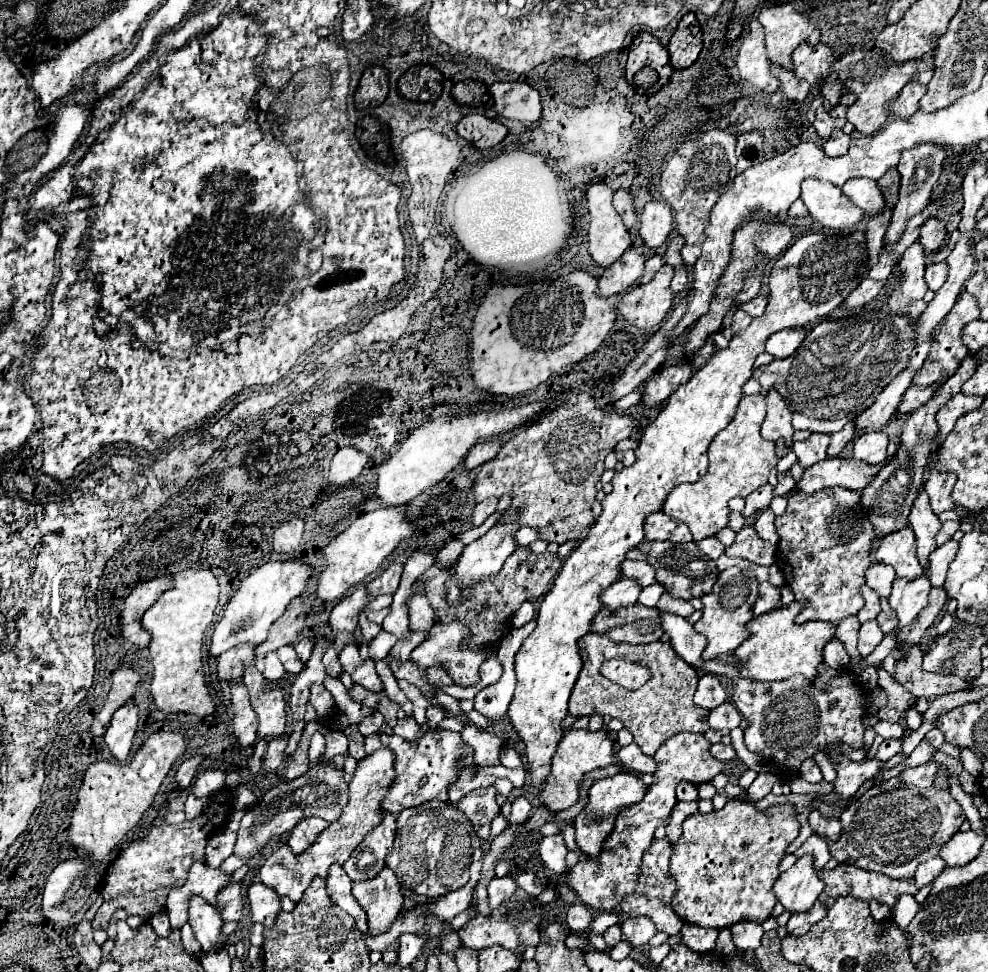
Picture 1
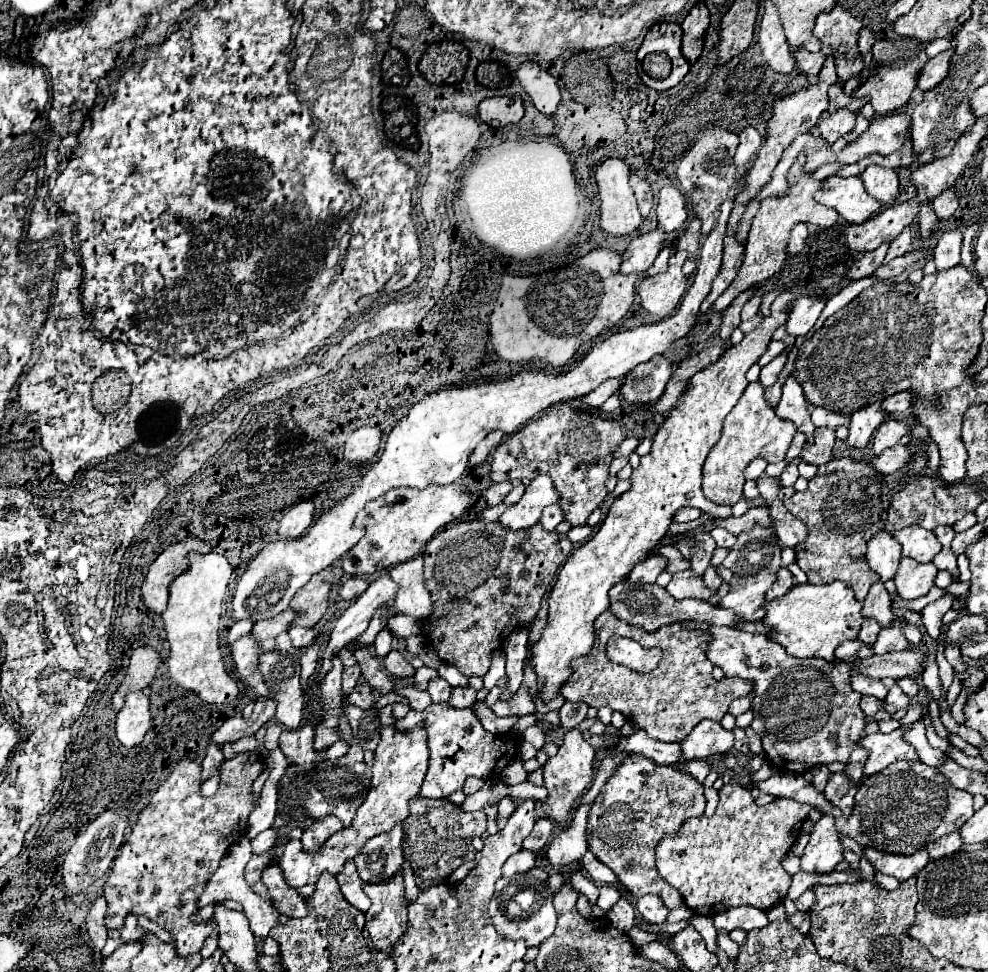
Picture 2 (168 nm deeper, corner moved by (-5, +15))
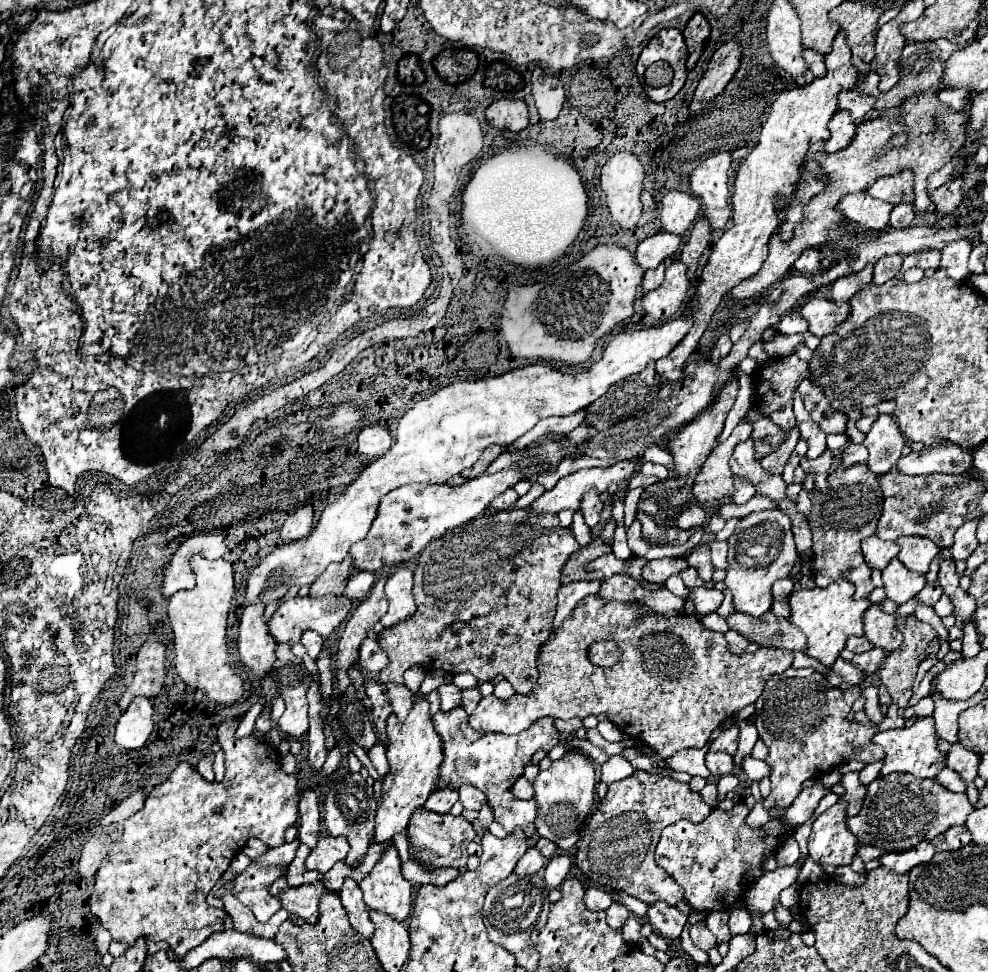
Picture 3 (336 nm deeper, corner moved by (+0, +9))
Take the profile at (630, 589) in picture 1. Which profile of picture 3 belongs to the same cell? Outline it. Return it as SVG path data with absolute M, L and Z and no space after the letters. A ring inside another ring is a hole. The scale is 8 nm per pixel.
M673 557L673 559L657 559L647 561L647 565L641 569L641 581L645 583L663 583L673 573L679 573L687 567L685 557Z

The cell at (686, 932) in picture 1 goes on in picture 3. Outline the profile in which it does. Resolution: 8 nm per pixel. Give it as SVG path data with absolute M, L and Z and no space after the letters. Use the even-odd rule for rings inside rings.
M733 909L729 915L729 929L733 935L749 933L751 929L751 915L745 909Z

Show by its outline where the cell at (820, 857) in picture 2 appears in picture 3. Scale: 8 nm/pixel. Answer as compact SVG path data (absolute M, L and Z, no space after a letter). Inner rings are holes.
M837 801L829 811L821 813L815 823L813 823L813 829L811 829L811 835L809 835L809 857L813 859L813 863L821 865L821 867L841 867L841 865L851 865L853 857L855 857L855 849L857 849L857 837L847 831L845 827L845 801Z

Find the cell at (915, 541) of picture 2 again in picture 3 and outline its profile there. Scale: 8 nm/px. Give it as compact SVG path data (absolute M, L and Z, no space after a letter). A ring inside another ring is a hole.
M901 537L897 539L897 543L901 547L897 559L909 571L917 571L917 573L927 573L931 561L941 551L935 543L931 543L925 537Z

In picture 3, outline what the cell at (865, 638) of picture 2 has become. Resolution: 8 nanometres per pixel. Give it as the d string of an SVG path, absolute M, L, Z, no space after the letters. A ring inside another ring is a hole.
M863 635L863 637L849 637L847 639L847 649L853 651L853 653L865 653L869 651L873 645L869 643L869 639Z

